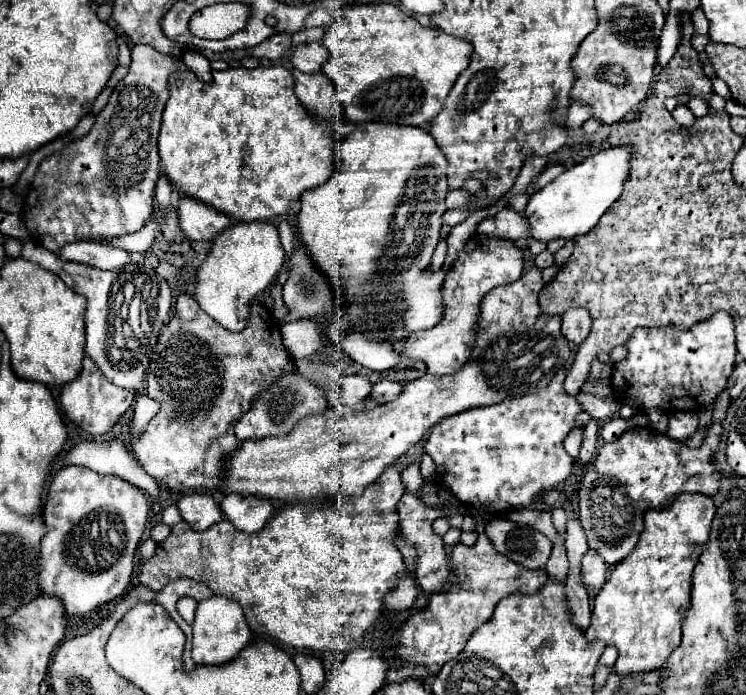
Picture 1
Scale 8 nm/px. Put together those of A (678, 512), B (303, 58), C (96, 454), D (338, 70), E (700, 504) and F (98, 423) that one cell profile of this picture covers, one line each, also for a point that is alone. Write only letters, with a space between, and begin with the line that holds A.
A E
B
C
D
F

